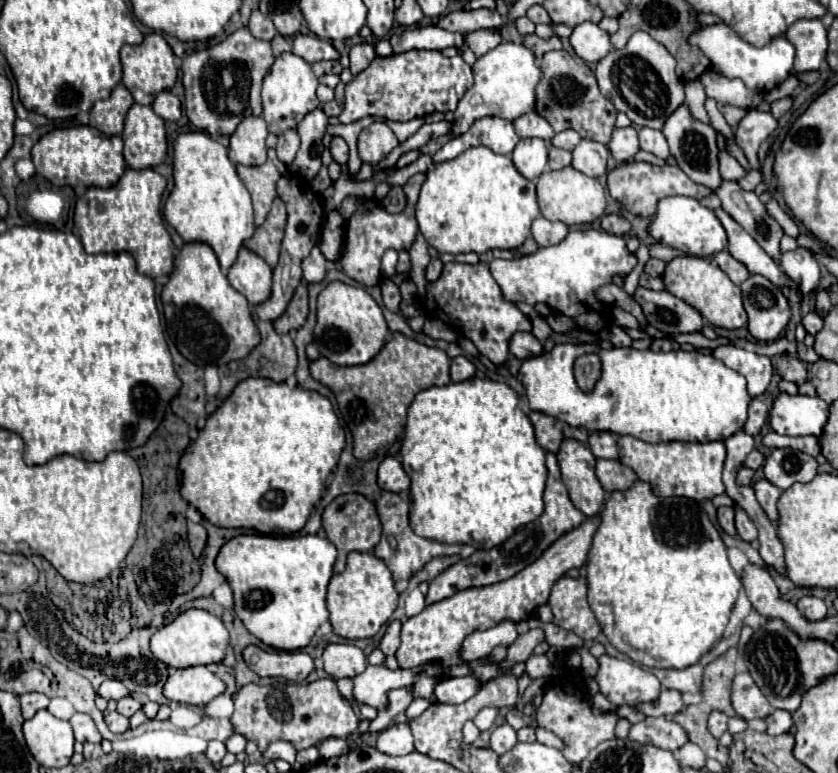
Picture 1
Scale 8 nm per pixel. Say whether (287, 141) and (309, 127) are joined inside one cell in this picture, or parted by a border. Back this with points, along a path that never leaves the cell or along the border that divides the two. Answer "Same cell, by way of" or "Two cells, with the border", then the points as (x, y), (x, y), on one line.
Two cells, with the border (286, 168), (290, 164), (292, 164), (294, 158), (296, 158), (296, 154), (298, 153), (300, 147), (300, 139), (296, 129)

